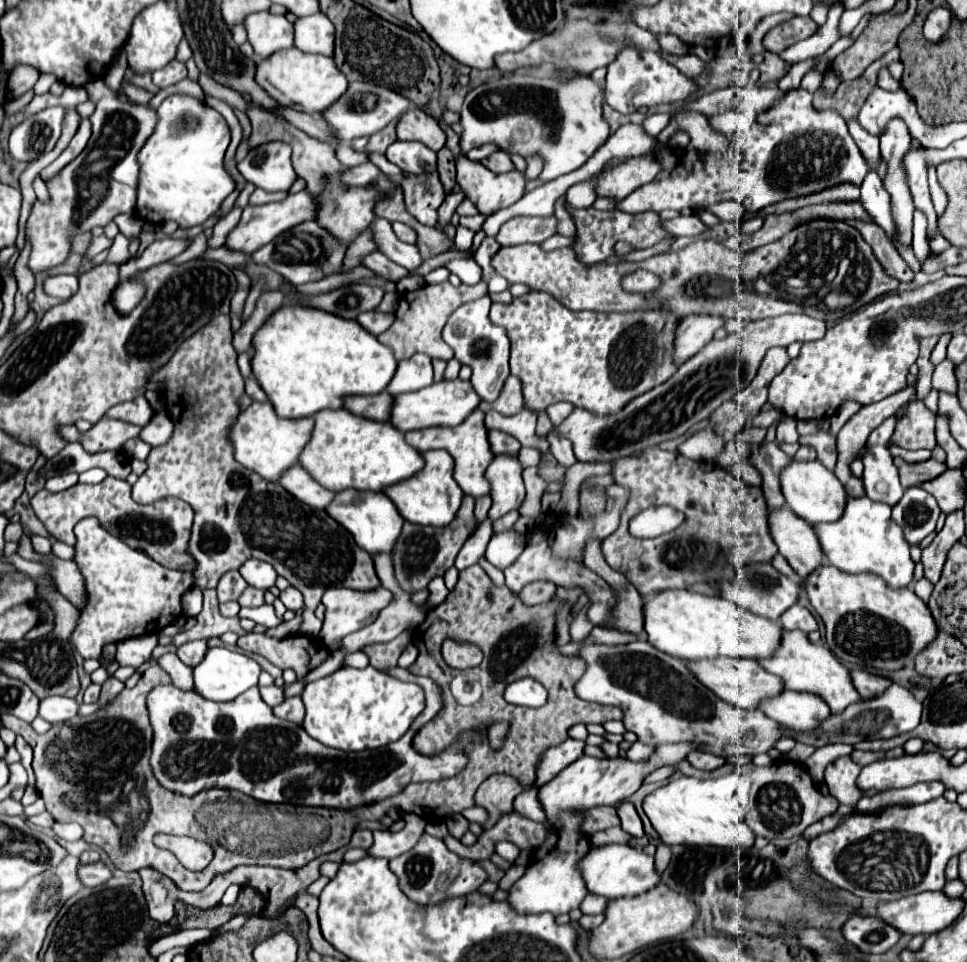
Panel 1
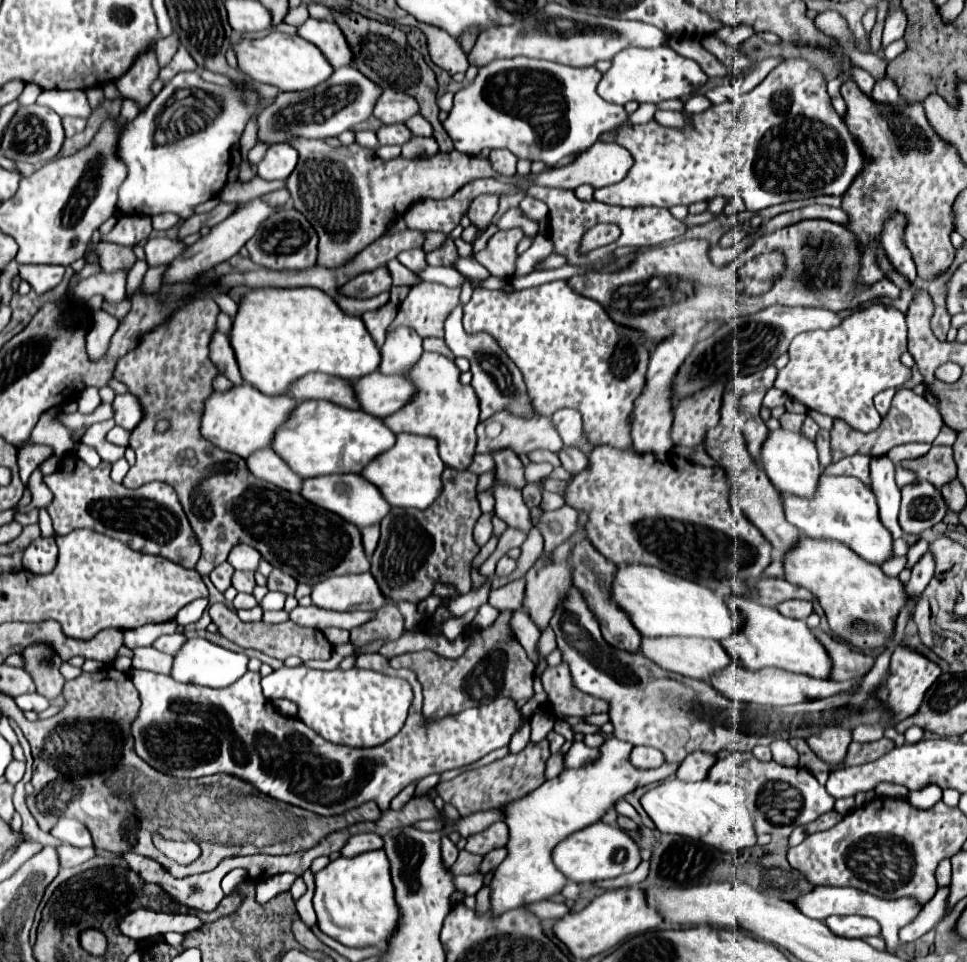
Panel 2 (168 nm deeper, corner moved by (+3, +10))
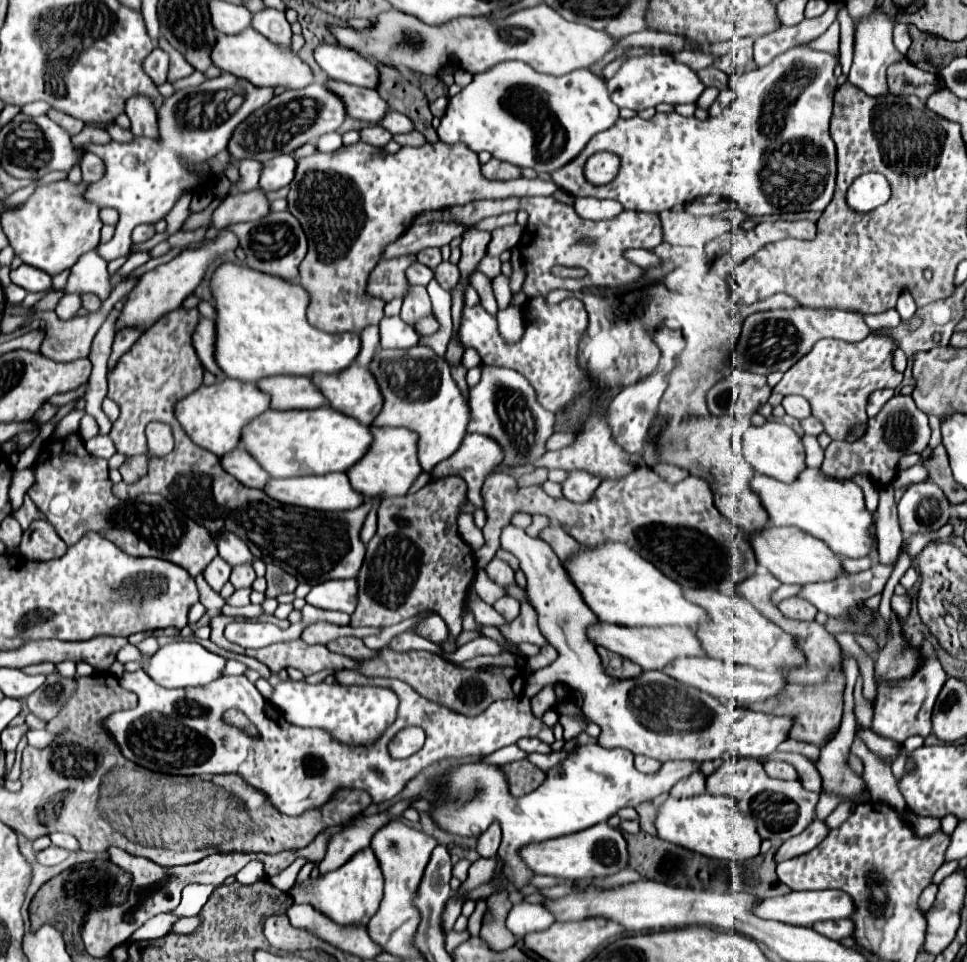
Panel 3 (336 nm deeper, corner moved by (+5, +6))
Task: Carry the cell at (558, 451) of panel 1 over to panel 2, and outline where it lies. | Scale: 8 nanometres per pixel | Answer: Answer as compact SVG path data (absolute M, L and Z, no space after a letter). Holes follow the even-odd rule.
M563 447L561 451L557 451L557 455L559 455L563 467L565 467L569 473L573 473L573 475L577 475L577 473L579 473L581 469L585 469L585 465L587 465L585 453L581 453L581 451L575 449L575 447Z

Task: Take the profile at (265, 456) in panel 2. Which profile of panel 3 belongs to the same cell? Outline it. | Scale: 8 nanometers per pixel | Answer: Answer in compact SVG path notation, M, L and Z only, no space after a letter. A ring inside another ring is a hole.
M241 447L233 449L233 453L225 453L221 457L221 465L227 473L231 473L231 477L235 477L247 487L261 489L269 479L269 475L261 469L261 465L253 461L253 457Z

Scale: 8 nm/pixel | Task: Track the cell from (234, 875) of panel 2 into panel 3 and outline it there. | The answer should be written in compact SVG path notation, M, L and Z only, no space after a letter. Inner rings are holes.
M251 861L249 865L245 865L237 875L237 881L243 883L243 885L251 885L255 881L261 881L265 877L265 871L263 871L263 863L261 861Z

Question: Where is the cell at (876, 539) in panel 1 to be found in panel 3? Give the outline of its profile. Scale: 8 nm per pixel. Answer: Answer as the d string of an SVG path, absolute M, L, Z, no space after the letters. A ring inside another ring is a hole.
M807 467L793 483L781 483L767 475L755 475L751 479L751 491L759 495L771 525L795 525L805 533L825 541L833 553L853 559L867 557L875 549L875 541L869 537L873 513L867 511L863 491L853 481L833 479L821 469Z

